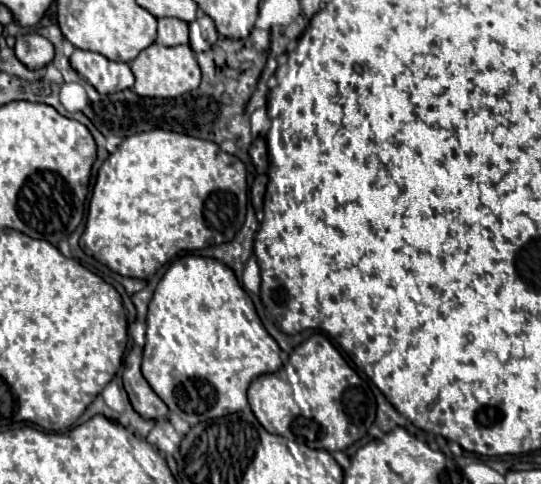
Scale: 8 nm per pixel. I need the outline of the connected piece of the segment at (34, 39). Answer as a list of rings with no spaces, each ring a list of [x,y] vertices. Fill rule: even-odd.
[[[24,34],[20,38],[16,38],[16,58],[28,66],[30,70],[38,70],[44,68],[52,62],[54,58],[54,46],[50,40],[46,40],[40,34]]]

